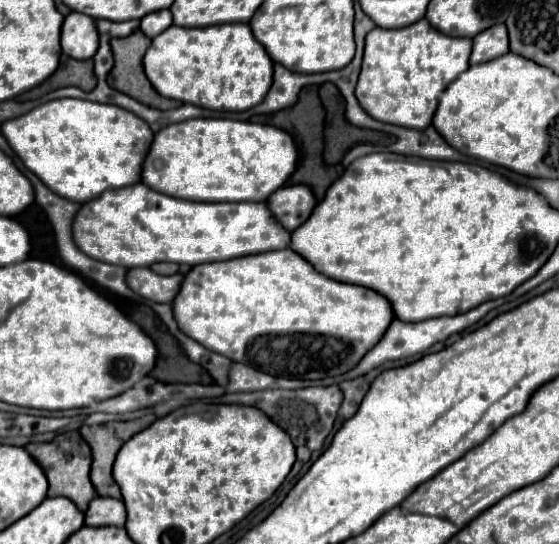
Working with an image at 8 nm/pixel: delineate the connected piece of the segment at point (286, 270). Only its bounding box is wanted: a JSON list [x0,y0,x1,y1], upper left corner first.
[172,249,394,379]

